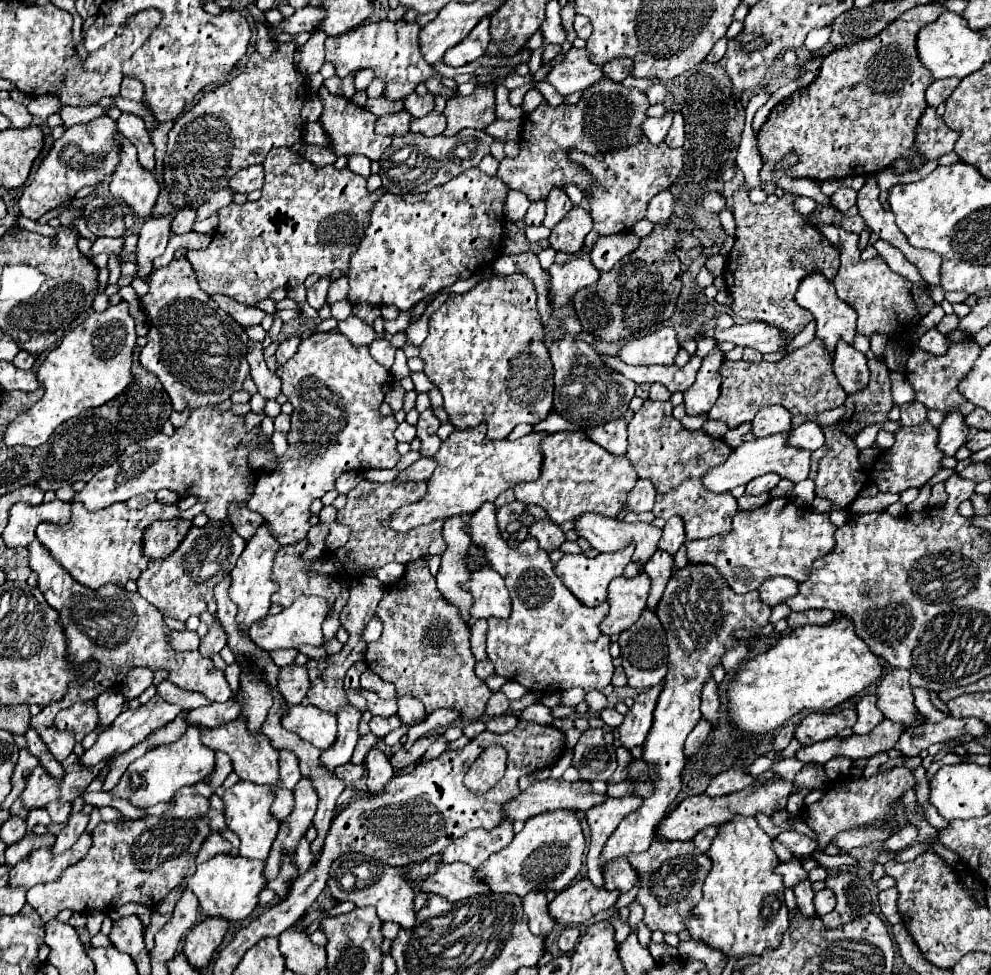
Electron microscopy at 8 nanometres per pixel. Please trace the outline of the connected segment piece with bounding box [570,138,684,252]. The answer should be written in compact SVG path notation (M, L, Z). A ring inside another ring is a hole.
M646 138L638 142L636 146L628 150L618 150L612 154L602 156L588 156L578 150L570 150L570 158L582 166L588 168L588 172L598 180L598 188L590 190L590 214L594 218L594 228L586 236L584 244L588 246L588 252L596 238L626 232L646 214L648 200L658 194L660 190L666 190L672 186L672 182L682 172L682 154L684 150L672 150L666 144L650 144Z

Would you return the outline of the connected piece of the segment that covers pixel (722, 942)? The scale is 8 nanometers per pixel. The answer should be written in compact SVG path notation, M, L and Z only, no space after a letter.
M740 816L724 826L718 826L718 834L712 838L708 858L712 860L712 870L704 880L704 896L692 910L692 918L686 920L690 936L706 942L712 948L720 948L726 956L738 958L762 954L766 948L776 948L782 940L782 934L788 930L788 908L784 904L782 878L774 872L780 860L772 848L772 838L758 826L756 818Z

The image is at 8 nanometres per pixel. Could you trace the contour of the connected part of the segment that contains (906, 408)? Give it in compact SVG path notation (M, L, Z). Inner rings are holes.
M908 402L900 406L900 424L902 426L916 426L920 422L926 422L926 412L928 408L920 402Z

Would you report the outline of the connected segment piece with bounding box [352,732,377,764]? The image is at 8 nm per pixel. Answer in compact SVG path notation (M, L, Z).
M369 732L362 736L354 749L354 756L352 756L352 764L364 764L366 754L370 748L374 747L377 743L377 737Z

